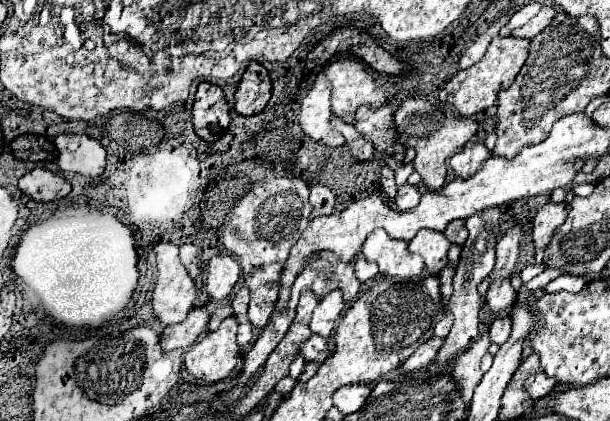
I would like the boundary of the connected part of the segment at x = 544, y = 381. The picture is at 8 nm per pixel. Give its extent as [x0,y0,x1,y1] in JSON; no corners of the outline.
[525,373,557,399]

